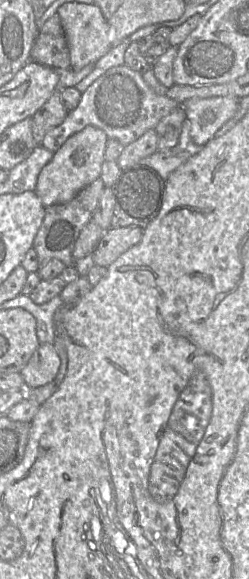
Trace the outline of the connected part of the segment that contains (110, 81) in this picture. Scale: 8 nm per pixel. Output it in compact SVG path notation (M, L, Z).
M125 64L115 66L108 69L82 93L78 106L68 112L60 125L45 134L41 145L55 153L71 135L92 125L102 129L109 139L116 139L123 146L127 146L148 130L155 129L160 120L179 105L168 96L155 93L137 71Z

